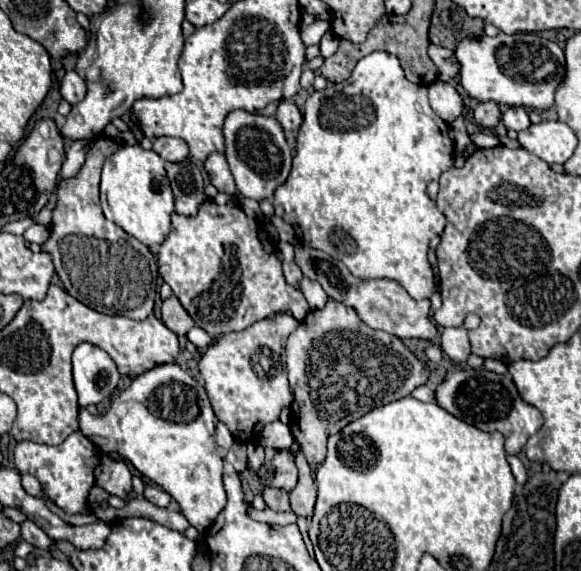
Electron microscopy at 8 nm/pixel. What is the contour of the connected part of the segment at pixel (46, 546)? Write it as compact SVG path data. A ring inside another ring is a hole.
M26 519L20 527L22 527L22 539L28 541L30 545L40 547L44 551L50 551L52 545L56 545L56 541L52 541L32 519Z

